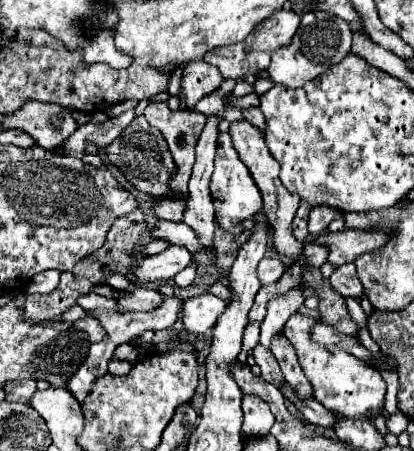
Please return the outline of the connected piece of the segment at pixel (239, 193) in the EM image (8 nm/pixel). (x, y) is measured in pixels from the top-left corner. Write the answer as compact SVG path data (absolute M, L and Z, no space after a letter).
M220 134L214 164L216 164L216 170L212 174L210 192L212 192L212 198L214 198L216 220L218 220L220 228L224 228L228 234L240 236L244 232L242 222L248 220L248 218L252 218L254 214L258 214L262 210L260 190L256 188L254 180L248 176L248 168L244 166L244 162L236 154L236 150L234 150L234 146L230 142L230 134Z

